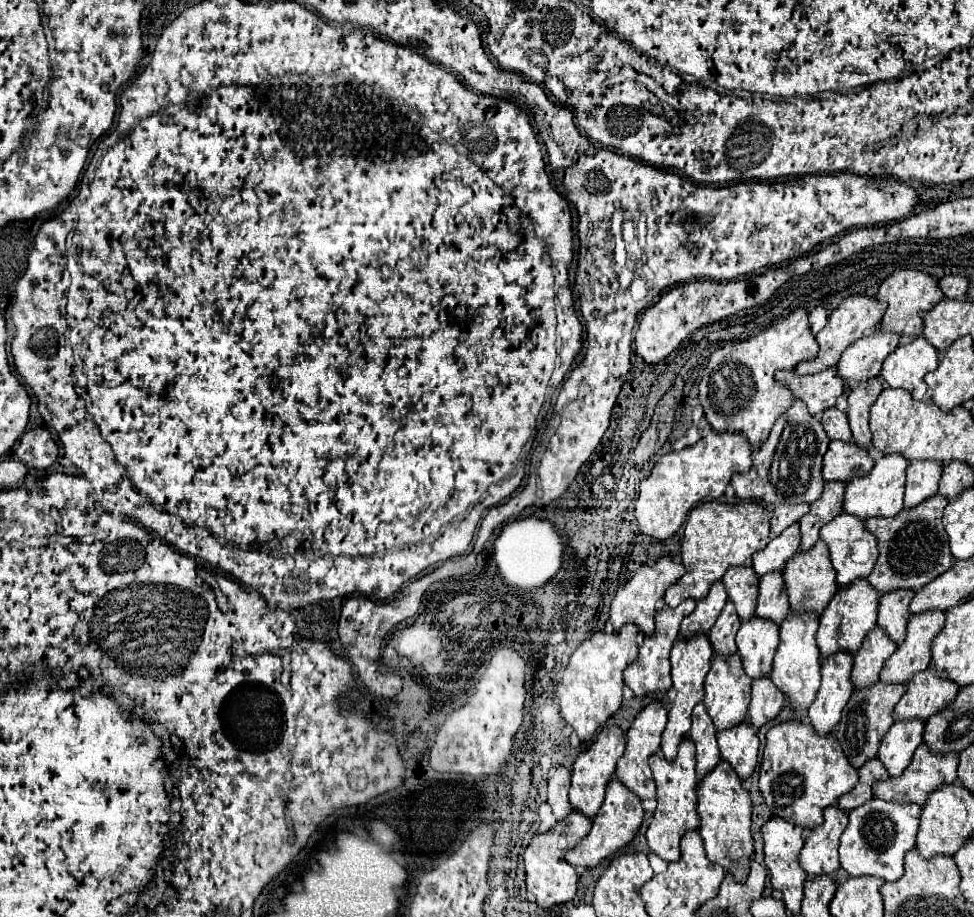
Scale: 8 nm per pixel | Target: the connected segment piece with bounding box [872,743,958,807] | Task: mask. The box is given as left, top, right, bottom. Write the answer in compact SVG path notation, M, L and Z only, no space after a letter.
M920 743L918 749L914 751L912 763L906 767L906 771L900 777L874 783L874 787L872 787L874 797L890 801L890 803L916 803L916 805L924 807L926 799L932 791L936 791L938 787L942 787L946 783L956 781L956 765L958 765L958 753L946 753L942 757L932 757L930 751L926 749L926 743Z

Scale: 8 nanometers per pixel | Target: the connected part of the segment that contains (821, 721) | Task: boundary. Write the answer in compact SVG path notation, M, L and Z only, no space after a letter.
M840 653L824 659L822 663L822 685L816 701L810 705L810 725L818 735L830 735L840 721L842 709L846 707L854 687L850 681L852 655Z

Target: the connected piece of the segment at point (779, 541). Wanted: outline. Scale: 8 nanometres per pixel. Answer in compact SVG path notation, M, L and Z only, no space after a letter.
M794 523L782 535L772 539L766 545L766 549L762 549L754 555L752 569L754 569L756 577L760 579L766 573L782 571L786 561L798 553L798 547L800 547L800 527L798 527L798 523Z

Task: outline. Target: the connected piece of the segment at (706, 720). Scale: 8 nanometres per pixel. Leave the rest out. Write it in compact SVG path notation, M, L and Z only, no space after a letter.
M698 703L692 711L690 739L696 745L696 775L698 779L704 779L704 775L718 765L720 751L716 743L716 727L702 703Z

